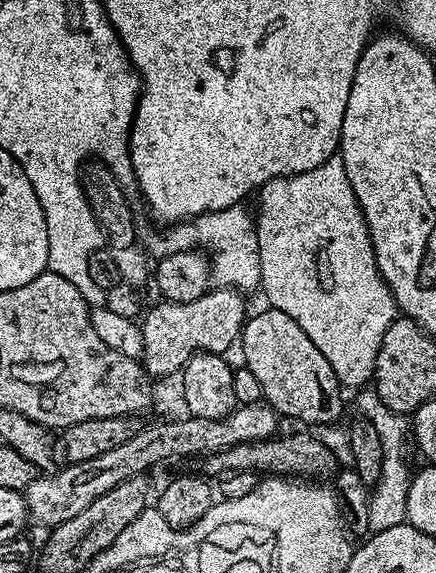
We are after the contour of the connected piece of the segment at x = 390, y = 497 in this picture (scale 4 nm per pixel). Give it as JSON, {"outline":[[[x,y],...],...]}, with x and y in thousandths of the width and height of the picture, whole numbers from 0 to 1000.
{"outline":[[[833,679],[819,696],[819,707],[833,721],[830,729],[856,742],[865,752],[867,770],[874,771],[876,808],[874,832],[860,845],[844,873],[842,894],[846,909],[842,921],[849,928],[878,928],[883,923],[906,921],[931,911],[936,846],[940,843],[943,817],[929,805],[929,787],[938,770],[929,766],[929,749],[938,745],[936,729],[917,717],[901,716],[856,679]]]}

